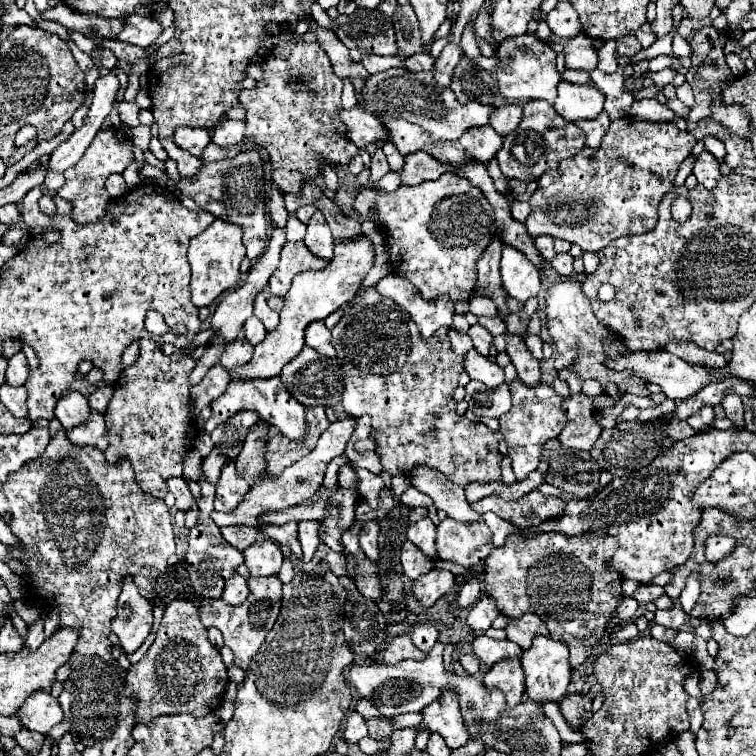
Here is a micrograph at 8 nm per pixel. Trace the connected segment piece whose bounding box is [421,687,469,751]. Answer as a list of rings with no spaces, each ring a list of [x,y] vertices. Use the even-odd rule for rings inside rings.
[[[451,687],[443,689],[441,697],[427,705],[421,713],[423,713],[421,727],[437,731],[447,741],[447,747],[451,751],[461,749],[469,741],[469,731],[459,709],[459,697]]]

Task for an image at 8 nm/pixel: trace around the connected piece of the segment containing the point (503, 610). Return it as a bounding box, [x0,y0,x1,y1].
[483,533,623,667]

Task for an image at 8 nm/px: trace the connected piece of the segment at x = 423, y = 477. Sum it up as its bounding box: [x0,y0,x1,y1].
[411,465,481,523]

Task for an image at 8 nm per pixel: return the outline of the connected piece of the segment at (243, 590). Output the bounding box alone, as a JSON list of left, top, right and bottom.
[221,573,249,605]

